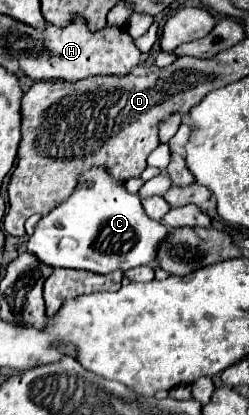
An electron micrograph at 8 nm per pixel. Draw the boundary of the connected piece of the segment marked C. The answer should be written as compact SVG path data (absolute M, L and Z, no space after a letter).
M105 166L85 170L79 176L75 192L39 220L27 242L27 252L51 268L75 268L95 274L129 270L155 264L157 242L165 238L167 228L145 216L137 194L129 194L125 184L115 180Z

